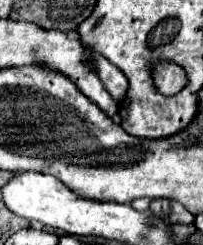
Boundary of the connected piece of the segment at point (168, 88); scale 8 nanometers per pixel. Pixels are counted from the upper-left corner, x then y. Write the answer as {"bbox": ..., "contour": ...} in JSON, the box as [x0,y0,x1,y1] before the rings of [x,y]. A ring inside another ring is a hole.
{"bbox":[154,63,186,95],"contour":[[[166,63],[166,65],[160,65],[154,67],[154,79],[156,79],[156,85],[162,93],[166,95],[172,95],[172,93],[178,93],[182,89],[182,85],[186,85],[186,75],[184,75],[184,69],[178,67],[176,63]]]}

